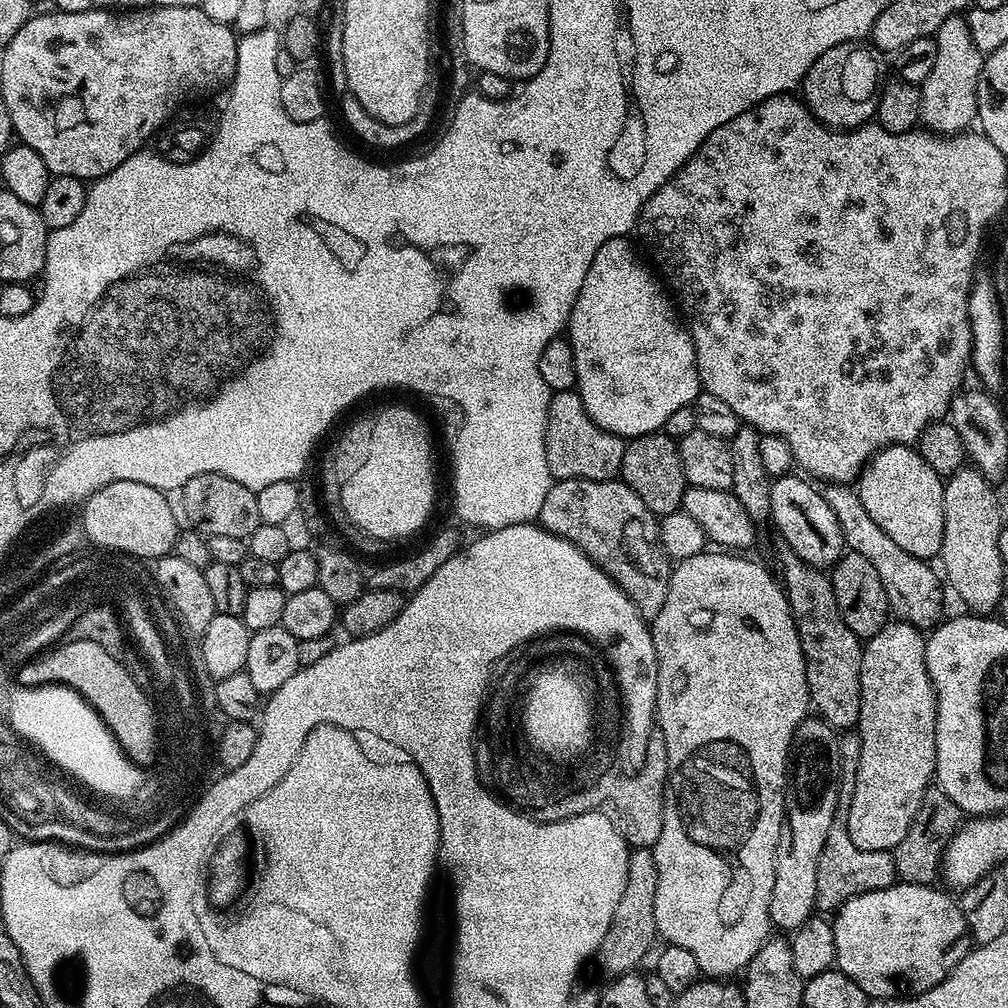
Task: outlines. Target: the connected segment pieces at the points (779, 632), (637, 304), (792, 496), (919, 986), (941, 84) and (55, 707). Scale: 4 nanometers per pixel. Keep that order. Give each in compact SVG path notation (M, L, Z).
M705 550L705 551L703 551L703 552L699 552L699 553L698 553L698 554L694 554L694 555L693 555L693 556L691 556L691 557L690 557L690 558L686 558L686 559L685 559L685 560L681 560L681 561L679 561L679 563L677 563L677 564L676 564L676 565L675 565L675 567L673 567L673 570L672 570L672 577L671 577L671 578L670 578L670 582L669 582L669 583L668 583L668 589L667 589L667 590L666 590L666 602L662 602L662 610L658 610L658 614L657 614L657 615L656 615L656 616L655 616L655 618L653 618L653 620L651 620L651 622L650 622L650 627L651 627L651 629L652 629L652 641L653 641L653 642L654 642L654 650L655 650L655 651L656 651L656 657L657 657L657 658L658 658L658 690L657 690L657 691L656 691L656 724L657 724L657 725L658 725L658 732L659 732L659 735L661 735L661 736L663 736L663 738L664 738L664 741L665 741L665 742L666 742L666 754L667 754L667 755L668 755L668 785L666 785L666 787L665 787L665 788L664 788L664 809L663 809L663 810L662 810L662 834L658 834L658 842L657 842L657 843L656 843L656 844L654 844L654 845L652 845L652 847L651 847L651 850L652 850L652 853L653 853L653 854L654 854L654 866L655 866L655 867L656 867L656 869L657 869L657 870L658 870L658 886L657 886L657 887L656 887L656 889L655 889L655 890L654 890L654 922L655 922L655 923L656 923L656 930L657 930L657 933L659 933L659 935L660 935L660 936L661 936L661 937L663 937L663 939L664 939L664 936L665 936L665 938L666 938L666 939L665 939L665 941L667 941L667 943L668 943L668 944L673 944L673 945L674 945L674 946L682 946L682 947L683 947L683 948L685 948L685 949L686 949L686 950L690 950L690 954L694 954L694 958L695 958L695 960L696 960L696 961L697 961L697 962L698 962L698 966L699 966L699 967L700 967L700 970L701 970L701 973L703 973L703 975L704 975L704 976L705 976L705 977L708 977L708 978L732 978L732 975L734 975L734 974L735 974L735 972L736 972L736 975L737 975L737 974L740 974L740 973L743 973L743 971L744 971L744 969L745 969L745 968L747 968L747 967L748 967L748 963L749 963L749 962L750 962L750 958L754 958L754 954L755 954L755 953L756 953L756 952L757 952L757 951L758 951L758 950L759 950L759 948L761 948L761 946L762 946L762 945L763 945L763 944L764 944L764 941L765 941L765 940L767 940L767 939L769 939L769 936L770 936L770 929L771 929L771 928L772 928L772 919L770 919L770 917L768 917L768 915L769 915L769 914L770 914L770 894L771 894L771 893L772 893L772 891L773 891L773 890L774 890L774 862L775 862L775 861L776 861L776 847L777 847L777 846L778 846L778 838L779 838L779 837L780 837L780 826L781 826L781 824L783 824L783 823L784 823L784 814L785 814L785 811L786 811L786 809L785 809L785 806L784 806L784 798L785 798L785 795L786 795L786 785L787 785L787 782L788 782L788 773L789 773L789 771L790 771L790 753L791 753L791 751L792 751L792 739L793 739L793 738L794 738L794 734L795 734L795 733L796 733L796 727L797 727L797 726L798 726L798 725L799 725L799 724L800 724L800 723L802 723L802 721L803 721L803 720L804 720L804 719L805 719L805 718L806 718L806 717L807 717L807 716L808 716L808 715L809 715L809 712L810 712L810 701L809 701L809 696L808 696L808 688L807 688L807 678L806 678L806 662L805 662L805 661L804 661L804 658L803 658L803 652L802 652L802 643L801 643L801 642L800 642L800 641L799 641L799 636L798 636L798 630L797 630L797 629L796 629L796 628L795 628L795 620L794 620L794 618L793 618L793 617L792 617L792 612L791 612L791 606L790 606L790 605L789 605L789 604L788 604L788 598L787 598L787 594L786 594L786 592L785 592L785 591L784 591L784 589L783 589L783 587L782 587L782 584L781 584L781 581L780 581L780 580L779 580L779 579L777 579L777 577L776 577L776 576L775 576L775 575L774 575L774 577L772 577L772 576L771 576L771 574L770 574L770 573L768 573L768 572L767 572L767 570L766 570L766 569L764 569L764 568L763 568L763 566L762 566L762 565L760 565L760 564L759 564L759 562L758 562L758 561L756 561L756 560L747 560L747 558L746 558L746 557L744 557L744 556L747 556L747 555L744 555L744 554L733 554L733 553L732 553L732 552L731 552L731 551L728 551L728 550L712 550L712 551L716 551L716 552L711 552L711 550Z
M611 240L594 254L566 329L568 345L574 350L575 391L580 393L582 406L586 406L586 415L602 430L625 438L661 431L674 410L689 407L702 391L692 334L678 319L673 301L664 297L661 281L652 280L644 269L630 241Z
M796 475L778 476L769 483L771 523L776 524L775 531L790 542L791 549L802 562L824 570L835 564L845 551L844 535L823 491L819 487L816 489L817 485L811 479Z
M897 882L882 890L858 894L835 909L836 920L831 921L836 951L835 967L858 982L858 986L862 986L870 998L903 998L941 984L969 952L970 940L966 935L964 914L959 903L938 889L927 884Z
M960 14L946 18L934 39L938 46L938 55L934 67L930 69L930 78L919 85L920 119L927 131L941 136L955 136L958 132L971 129L977 119L978 78L982 74L986 56L978 50L978 46L974 46L968 21Z
M45 686L42 688L13 687L12 700L9 703L8 717L13 731L45 753L57 769L72 768L77 776L83 776L88 784L96 784L96 788L104 788L104 792L116 792L116 796L124 796L124 792L132 792L136 784L140 784L140 772L131 768L132 757L126 755L112 737L102 718L72 688L63 686Z

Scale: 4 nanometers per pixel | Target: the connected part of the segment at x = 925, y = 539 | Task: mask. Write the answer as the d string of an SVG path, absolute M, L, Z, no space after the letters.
M892 444L876 453L858 477L858 495L866 514L906 554L927 561L939 557L944 537L944 480L926 466L915 447Z

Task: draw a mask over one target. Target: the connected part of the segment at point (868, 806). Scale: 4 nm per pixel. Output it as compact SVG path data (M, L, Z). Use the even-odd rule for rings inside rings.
M893 619L863 645L861 654L860 757L854 762L856 781L848 796L848 833L858 850L892 852L906 838L914 814L933 783L936 770L936 691L926 670L926 636L907 620Z

